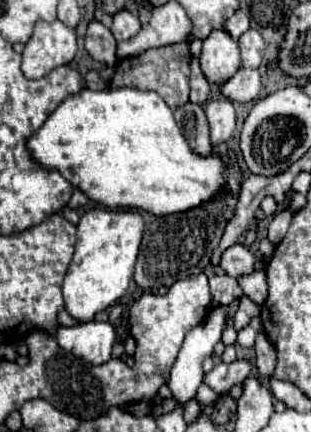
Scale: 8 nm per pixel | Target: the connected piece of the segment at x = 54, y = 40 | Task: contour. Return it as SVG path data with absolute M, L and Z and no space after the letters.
M37 22L33 36L23 48L21 72L25 78L37 80L57 66L65 66L77 52L75 30L63 22Z

